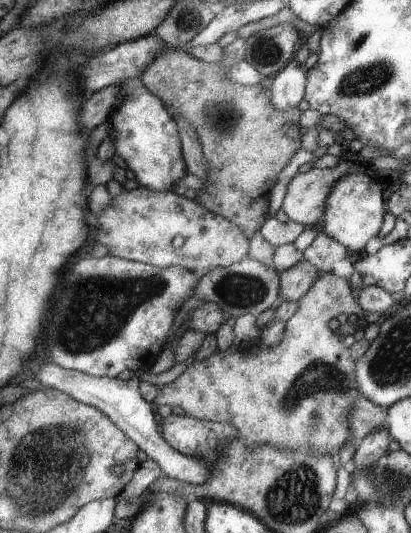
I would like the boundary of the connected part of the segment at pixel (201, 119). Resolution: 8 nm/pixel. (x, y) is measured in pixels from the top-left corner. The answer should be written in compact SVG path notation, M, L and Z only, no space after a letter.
M165 50L138 79L151 93L162 99L174 119L182 118L196 128L209 169L208 178L204 180L207 189L199 190L195 200L214 214L222 215L238 225L244 231L244 236L251 239L253 233L263 225L263 213L269 207L269 189L301 147L299 117L303 112L299 111L298 106L287 111L278 110L272 104L272 93L267 82L265 85L239 85L228 78L228 69L220 63L197 59L192 54L170 54Z

